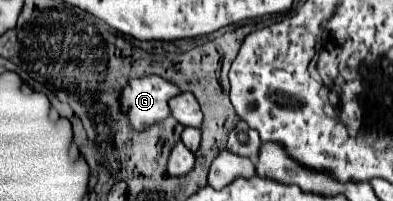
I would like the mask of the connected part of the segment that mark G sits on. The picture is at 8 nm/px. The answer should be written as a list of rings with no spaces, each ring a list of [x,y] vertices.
[[[160,75],[130,79],[124,89],[124,113],[130,121],[130,127],[144,131],[146,127],[152,127],[170,117],[168,101],[178,93],[178,85]]]

